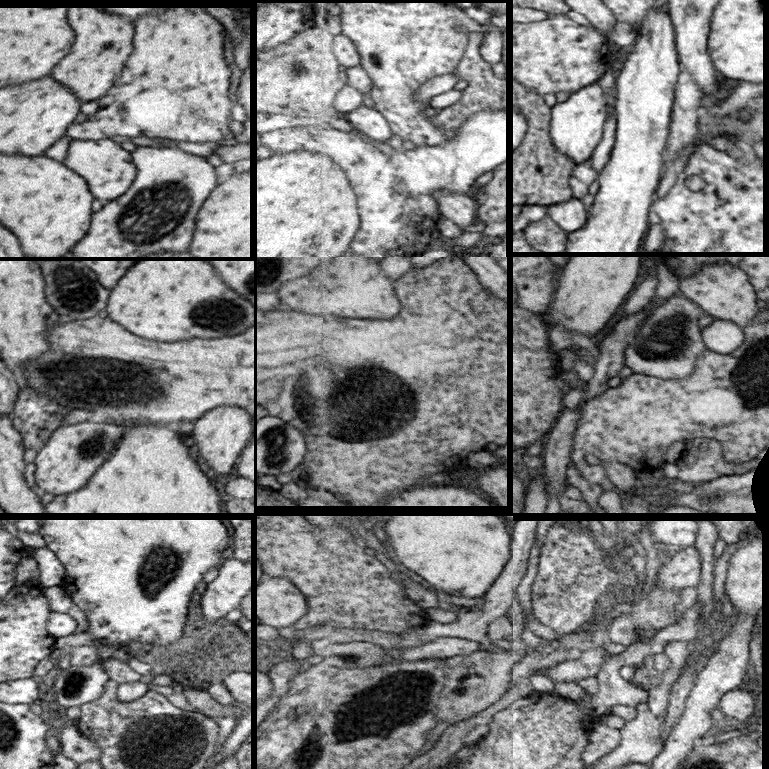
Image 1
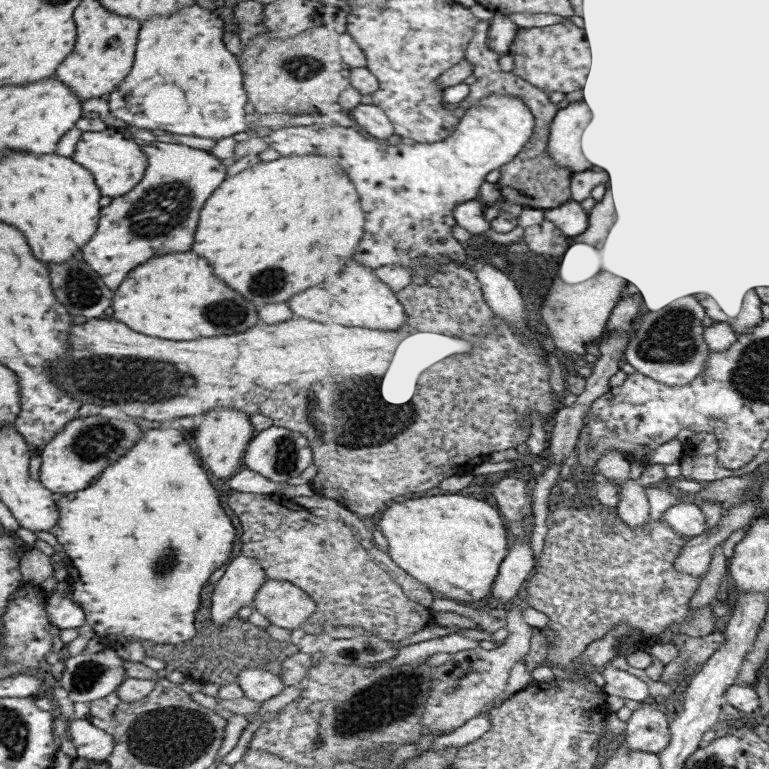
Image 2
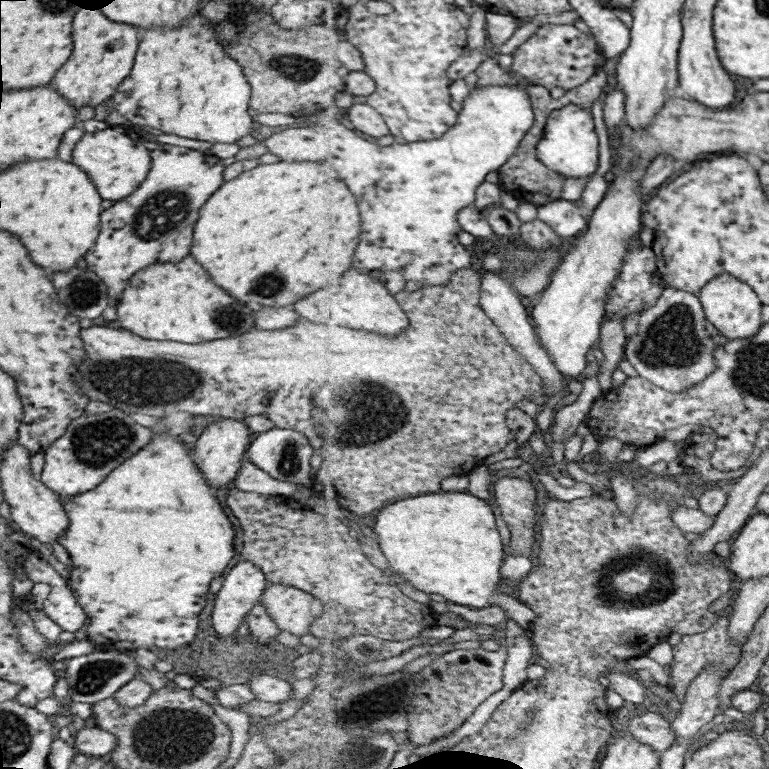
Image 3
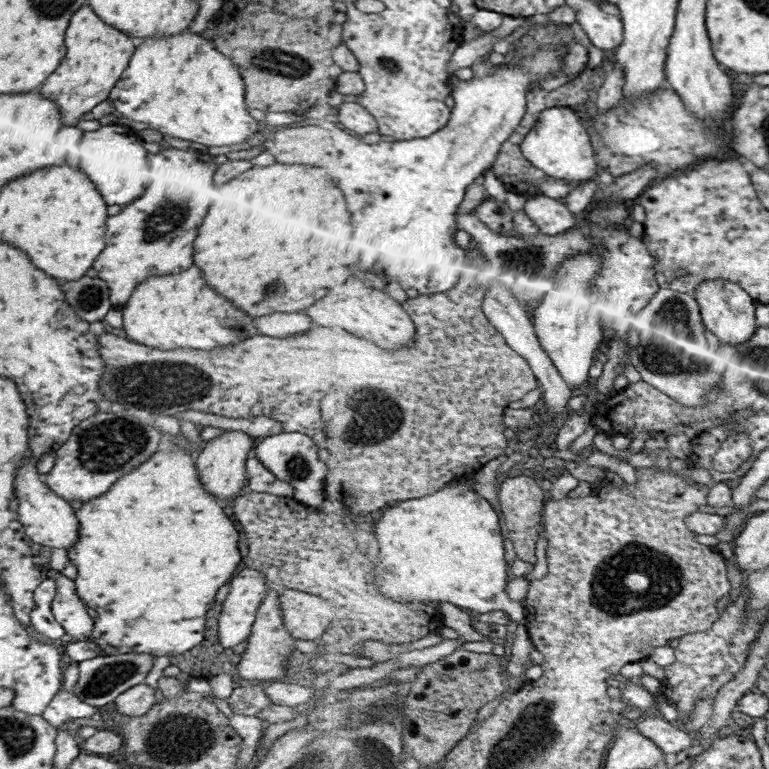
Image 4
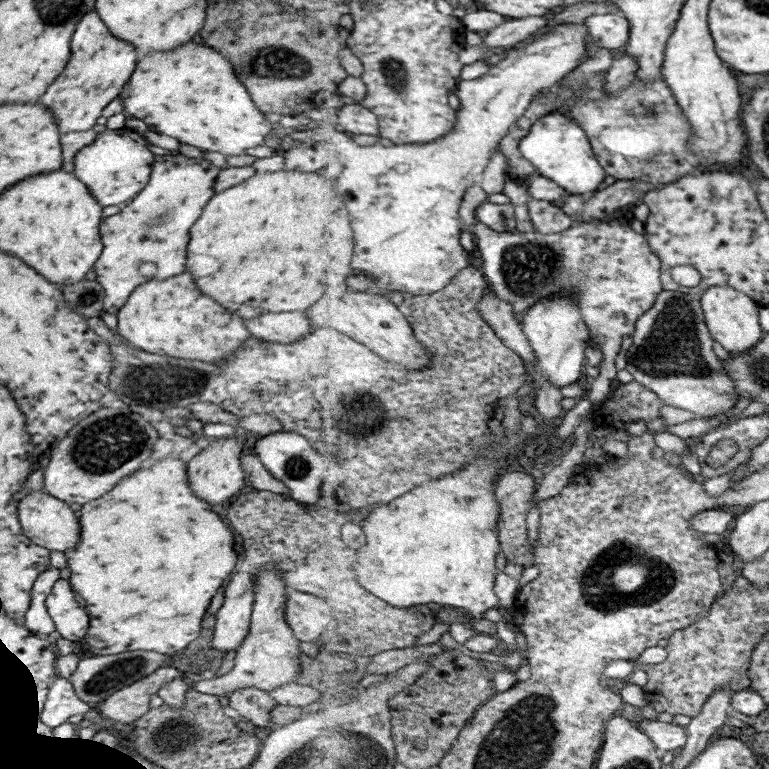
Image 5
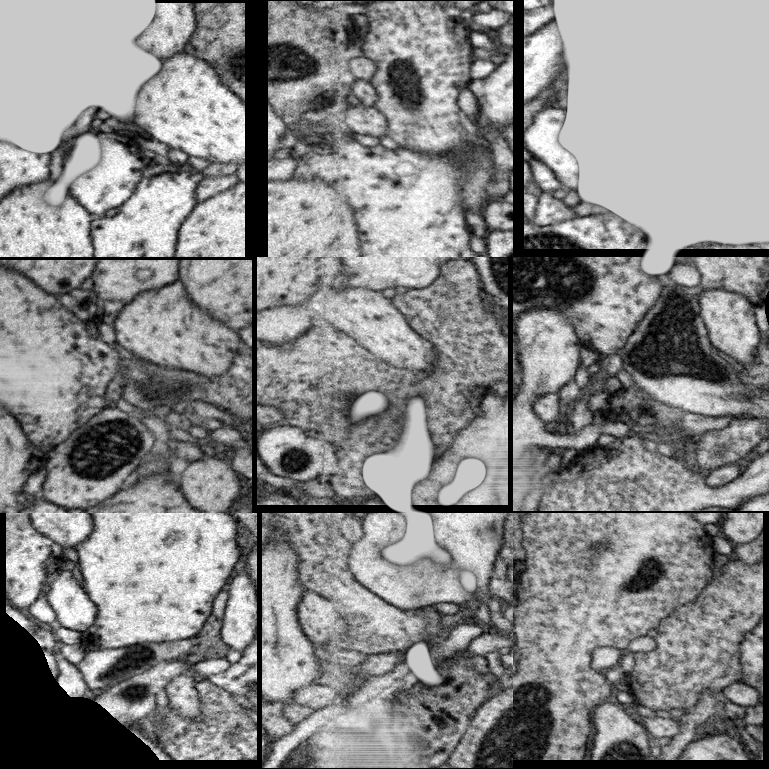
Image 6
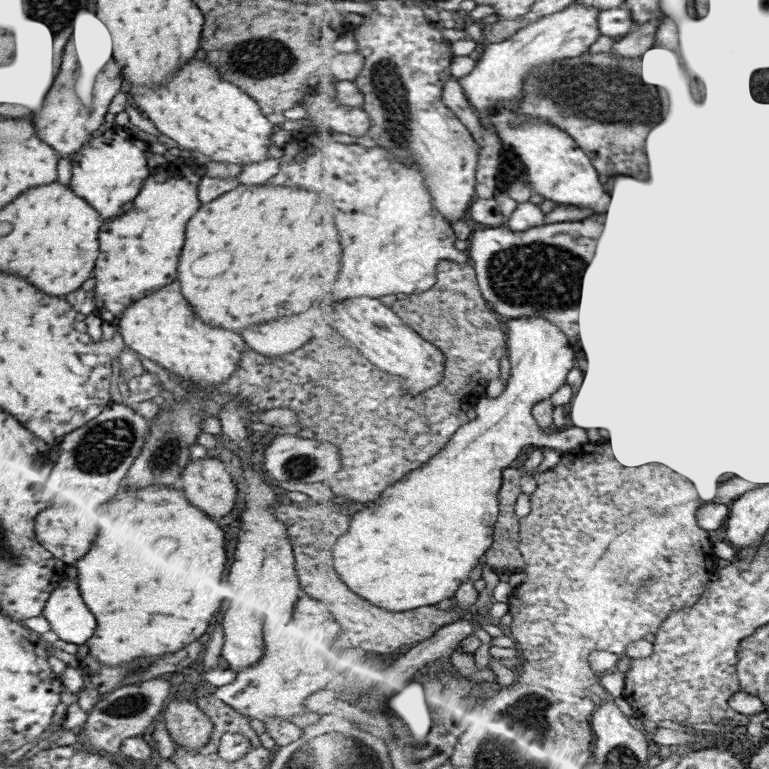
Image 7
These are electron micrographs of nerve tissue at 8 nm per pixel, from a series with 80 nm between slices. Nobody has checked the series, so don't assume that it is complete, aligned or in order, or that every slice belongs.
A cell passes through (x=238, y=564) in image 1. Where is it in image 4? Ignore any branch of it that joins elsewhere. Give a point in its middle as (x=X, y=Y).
(x=247, y=588)

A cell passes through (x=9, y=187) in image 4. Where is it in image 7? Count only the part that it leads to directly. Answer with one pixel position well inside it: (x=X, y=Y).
(x=53, y=237)

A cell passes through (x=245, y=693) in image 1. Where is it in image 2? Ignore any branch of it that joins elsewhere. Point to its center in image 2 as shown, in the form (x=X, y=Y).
(x=256, y=685)

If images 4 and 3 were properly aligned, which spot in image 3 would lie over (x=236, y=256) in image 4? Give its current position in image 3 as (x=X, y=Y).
(x=231, y=254)

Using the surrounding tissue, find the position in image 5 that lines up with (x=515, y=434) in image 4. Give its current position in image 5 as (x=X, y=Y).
(x=510, y=432)

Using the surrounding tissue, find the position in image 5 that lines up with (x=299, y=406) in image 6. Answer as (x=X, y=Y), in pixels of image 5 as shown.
(x=304, y=414)

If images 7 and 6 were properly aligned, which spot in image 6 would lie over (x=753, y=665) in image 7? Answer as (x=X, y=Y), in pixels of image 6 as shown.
(x=750, y=657)

